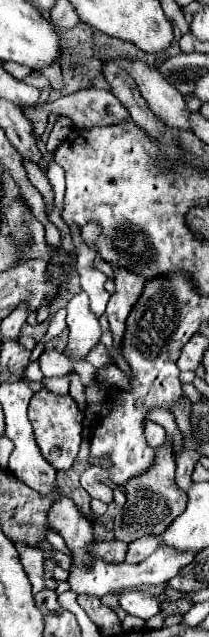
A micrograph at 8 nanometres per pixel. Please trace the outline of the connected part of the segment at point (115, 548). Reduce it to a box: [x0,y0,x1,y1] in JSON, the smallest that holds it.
[93,541,129,563]

